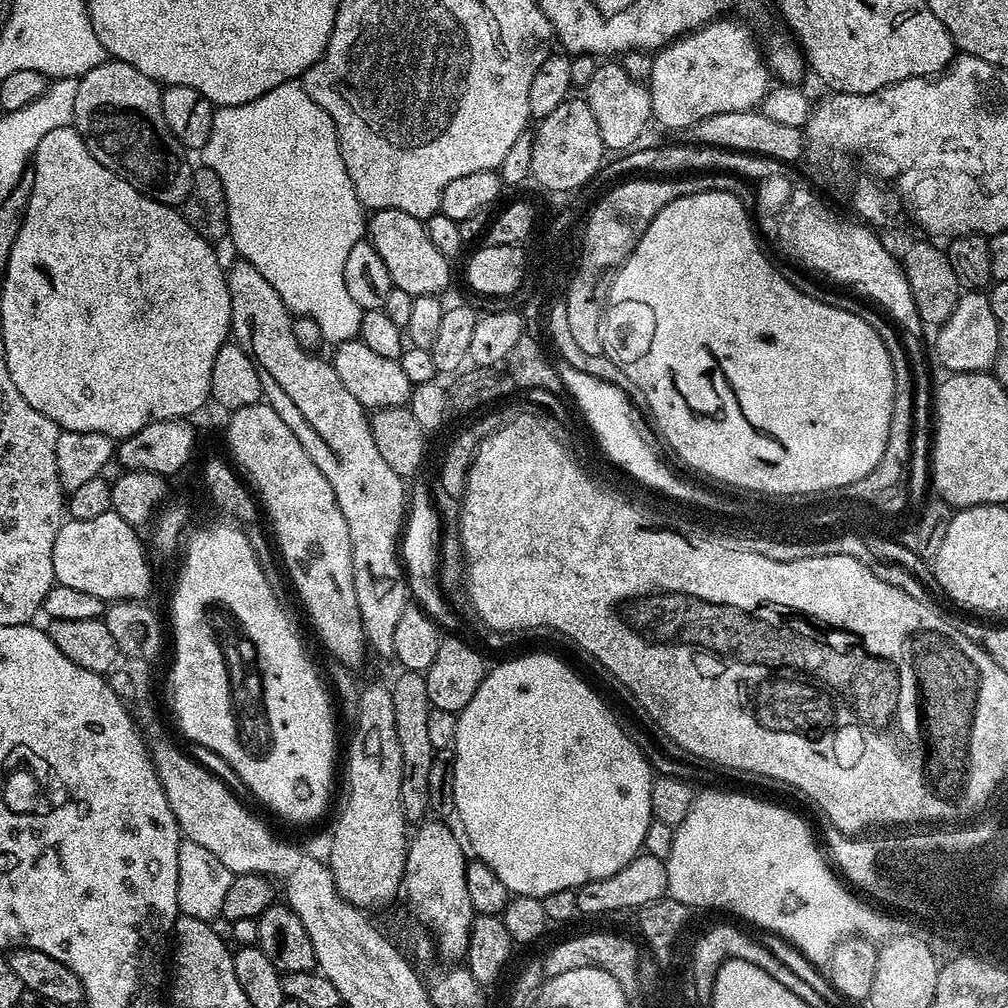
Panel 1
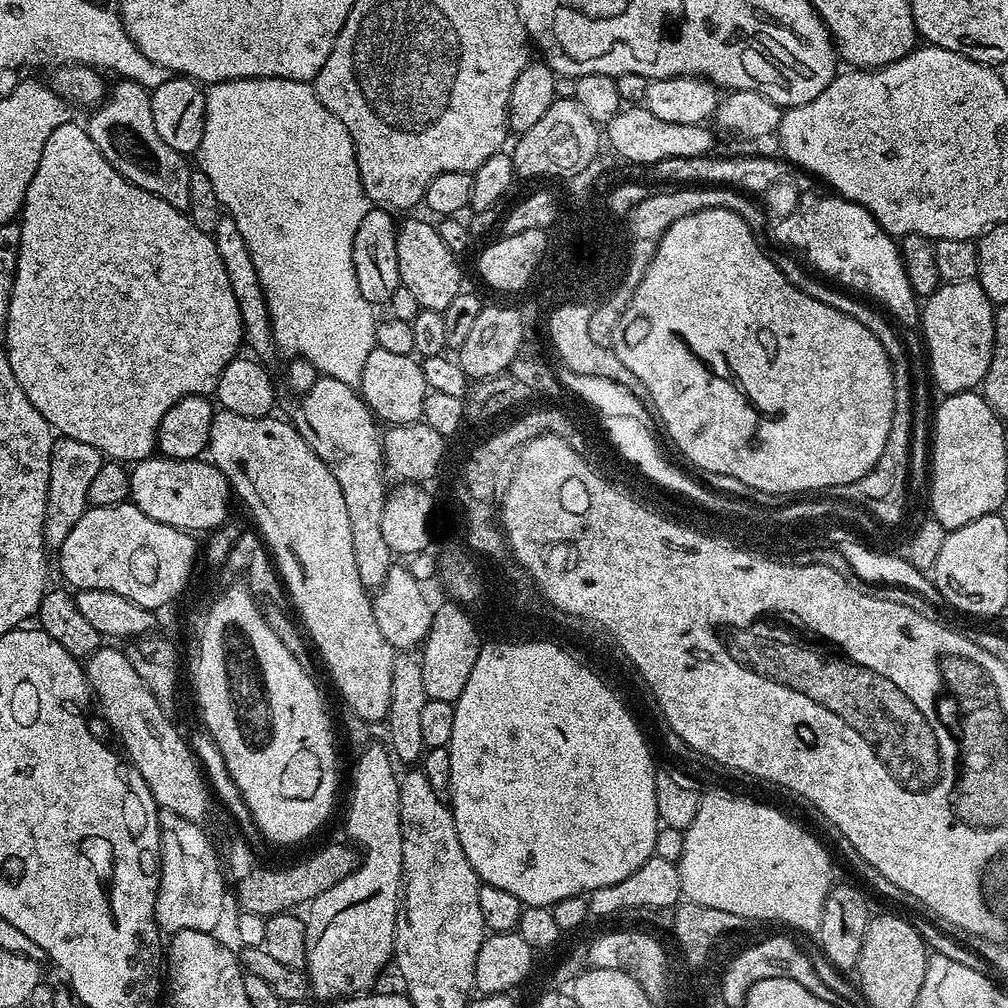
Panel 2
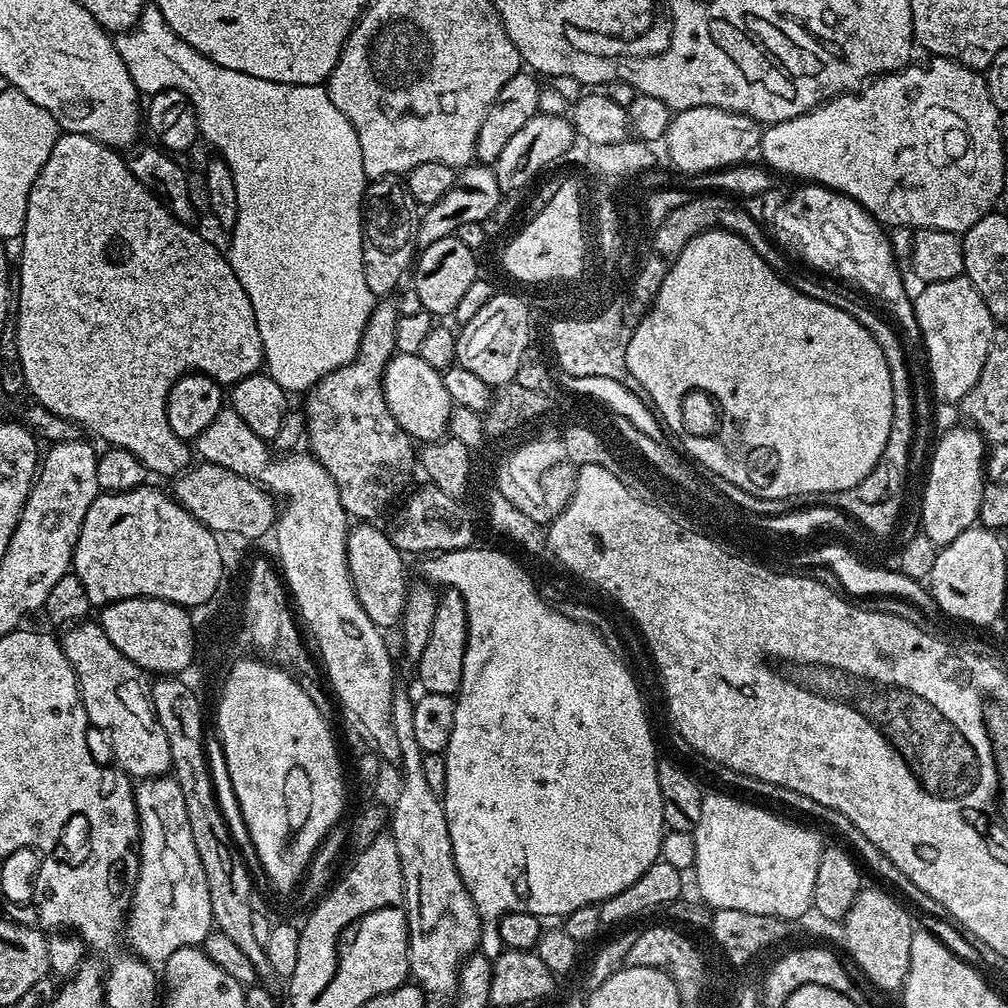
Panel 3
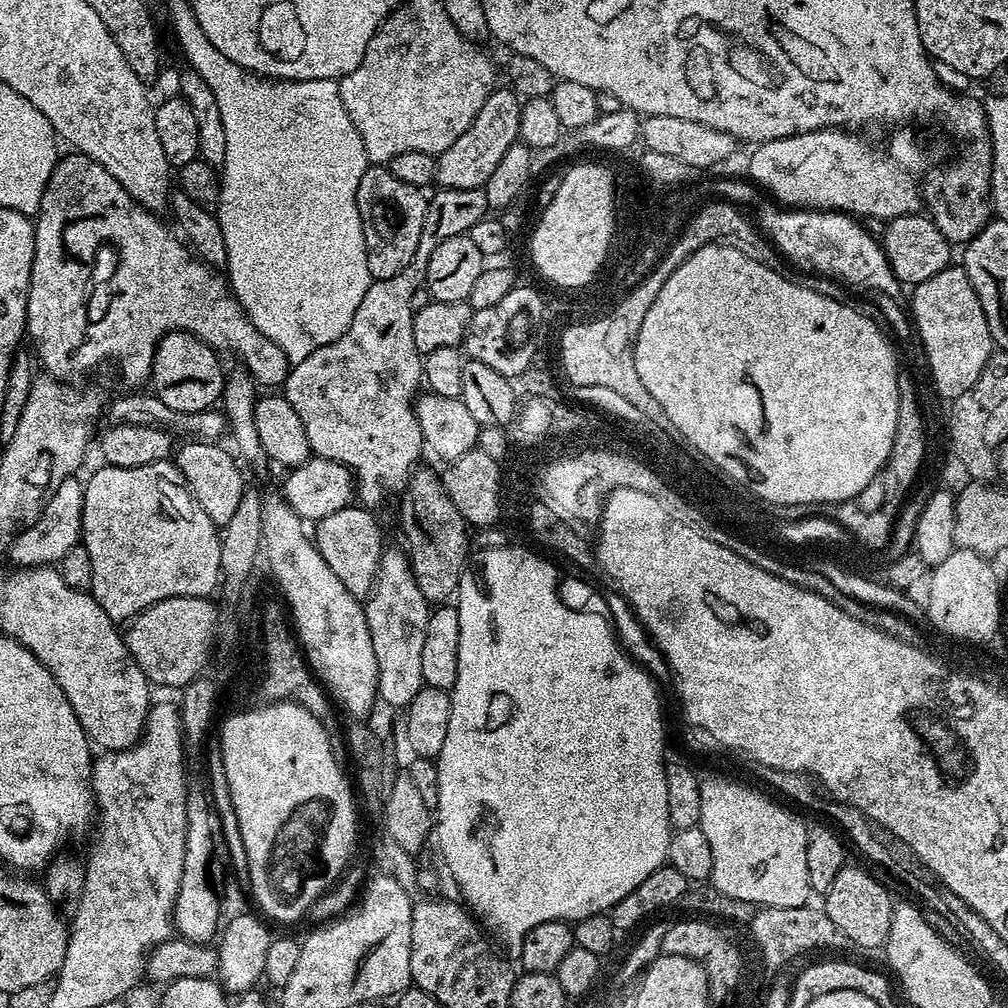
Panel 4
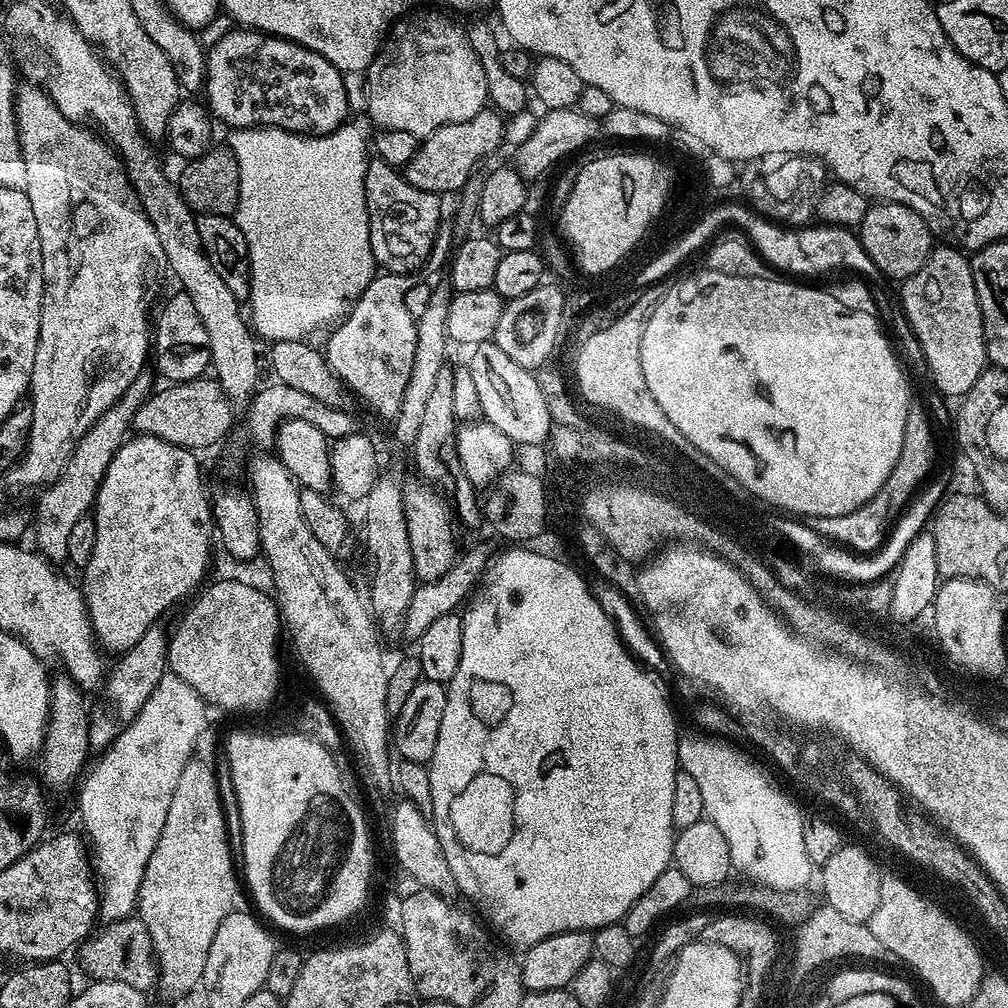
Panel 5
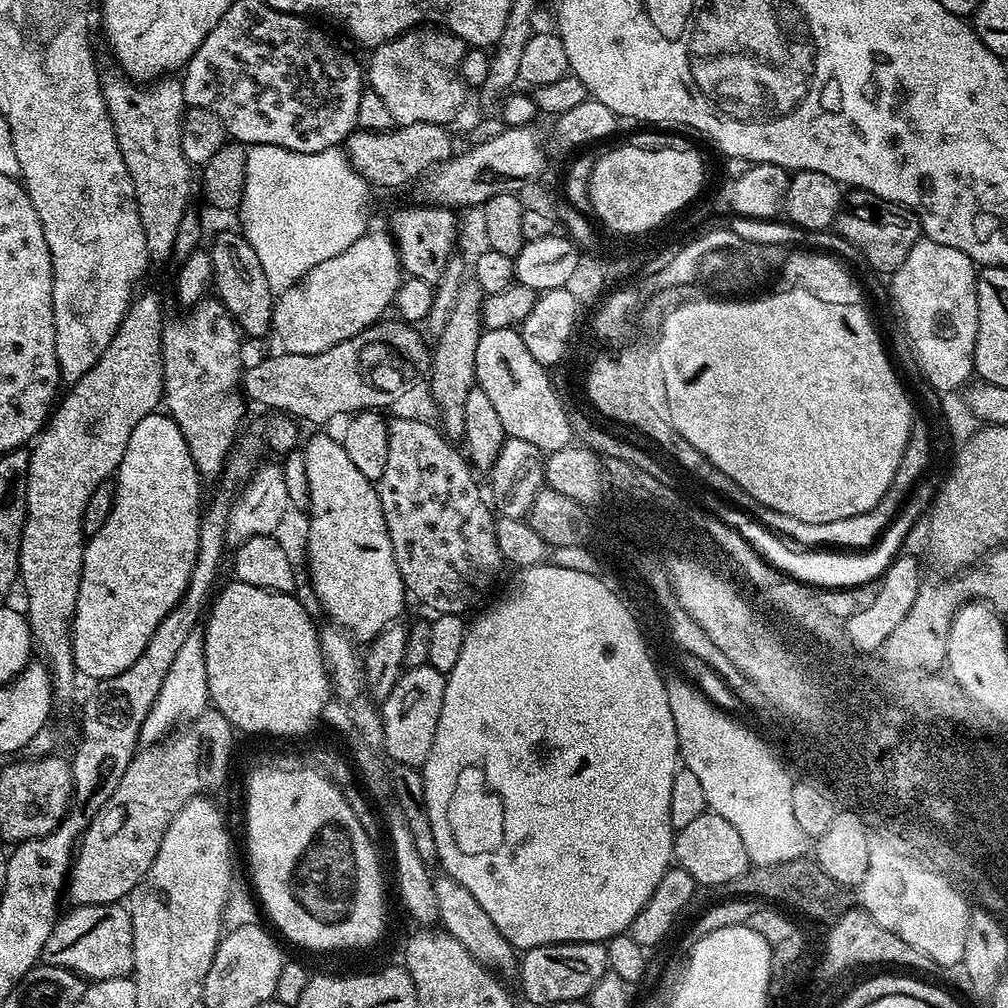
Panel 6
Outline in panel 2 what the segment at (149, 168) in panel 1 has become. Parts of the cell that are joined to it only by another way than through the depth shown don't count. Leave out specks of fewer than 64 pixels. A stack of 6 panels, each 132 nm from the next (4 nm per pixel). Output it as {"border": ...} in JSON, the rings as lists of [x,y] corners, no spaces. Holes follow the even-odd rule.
{"border":[[[123,78],[107,89],[99,104],[91,109],[92,117],[86,127],[94,146],[102,150],[102,158],[122,174],[134,186],[170,202],[170,206],[187,209],[190,202],[190,178],[193,169],[188,168],[185,153],[173,150],[162,142],[158,130],[154,130],[154,114],[150,114],[150,92],[138,82]]]}

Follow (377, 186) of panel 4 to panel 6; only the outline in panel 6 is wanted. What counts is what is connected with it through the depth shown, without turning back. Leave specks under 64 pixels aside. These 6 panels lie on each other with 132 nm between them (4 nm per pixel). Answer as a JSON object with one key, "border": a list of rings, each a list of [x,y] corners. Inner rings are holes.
{"border":[[[421,203],[421,208],[400,208],[392,216],[390,235],[396,241],[396,253],[400,255],[401,269],[408,276],[422,278],[434,286],[444,277],[446,266],[456,249],[456,216],[450,208],[438,204]]]}

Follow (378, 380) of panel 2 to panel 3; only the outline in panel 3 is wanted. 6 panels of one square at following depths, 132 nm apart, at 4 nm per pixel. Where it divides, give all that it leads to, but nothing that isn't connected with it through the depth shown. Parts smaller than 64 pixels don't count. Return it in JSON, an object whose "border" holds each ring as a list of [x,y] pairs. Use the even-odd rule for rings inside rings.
{"border":[[[397,352],[384,371],[384,397],[390,414],[394,414],[394,422],[398,422],[413,441],[445,439],[454,405],[450,394],[446,394],[441,369],[422,362],[418,354]]]}

